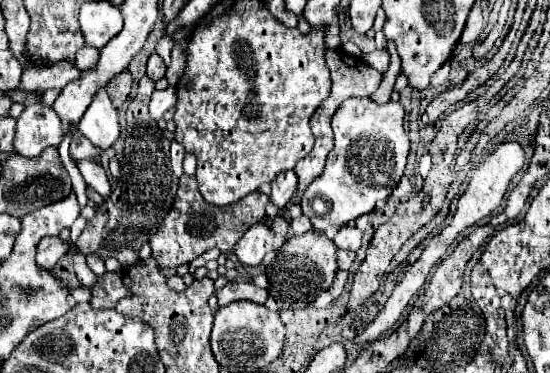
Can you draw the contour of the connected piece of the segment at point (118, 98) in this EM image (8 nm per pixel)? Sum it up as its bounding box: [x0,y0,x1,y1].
[107,71,133,109]

